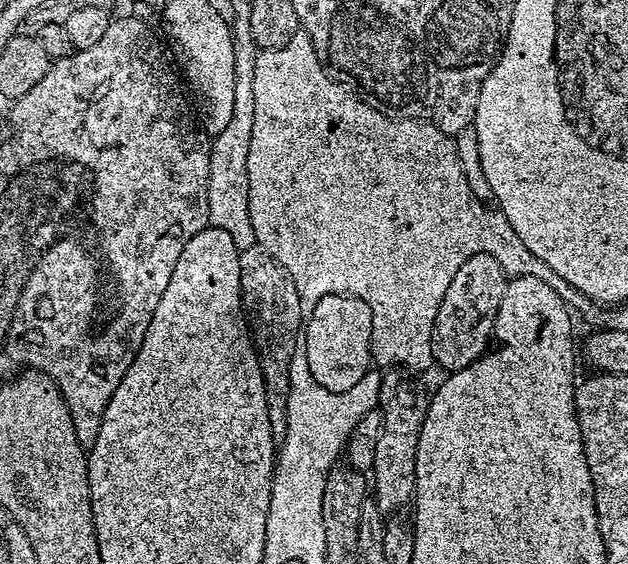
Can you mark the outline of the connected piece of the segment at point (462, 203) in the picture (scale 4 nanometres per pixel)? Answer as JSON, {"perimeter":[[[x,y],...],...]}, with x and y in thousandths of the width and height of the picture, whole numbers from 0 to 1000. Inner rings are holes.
{"perimeter":[[[475,53],[449,85],[416,89],[406,110],[406,216],[400,223],[400,252],[393,266],[393,323],[396,324],[396,371],[400,372],[400,401],[406,401],[409,433],[427,443],[432,457],[444,465],[444,472],[459,486],[471,530],[481,541],[497,543],[516,523],[568,525],[591,546],[589,621],[592,644],[607,656],[643,656],[646,661],[677,660],[691,651],[689,637],[689,580],[693,557],[699,557],[699,535],[705,535],[705,521],[712,521],[712,507],[718,507],[718,493],[731,480],[731,472],[744,465],[756,450],[782,450],[798,466],[806,491],[831,489],[833,493],[858,493],[858,500],[874,496],[884,479],[852,457],[839,436],[814,408],[807,387],[790,367],[777,369],[753,349],[753,333],[740,314],[740,298],[728,278],[728,254],[723,243],[705,238],[693,223],[672,213],[646,213],[629,206],[613,206],[592,183],[561,170],[548,147],[535,149],[529,142],[516,113],[505,99],[505,90],[484,53]]]}

